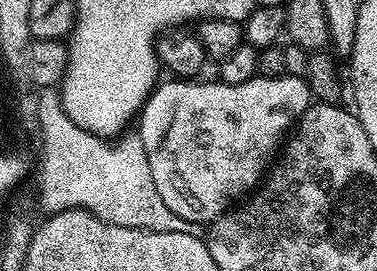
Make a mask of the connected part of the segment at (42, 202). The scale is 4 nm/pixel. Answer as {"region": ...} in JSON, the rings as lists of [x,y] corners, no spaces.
{"region":[[[44,101],[38,105],[38,123],[44,128],[44,178],[40,181],[40,197],[38,205],[45,214],[61,213],[67,209],[86,209],[111,225],[130,227],[131,229],[149,229],[159,233],[181,233],[203,238],[205,226],[199,221],[182,219],[182,215],[174,215],[166,203],[162,203],[162,195],[158,195],[158,187],[154,187],[154,175],[150,171],[150,163],[146,155],[146,147],[142,143],[139,132],[128,131],[115,139],[95,137],[90,147],[76,125],[70,125],[68,115],[59,104]]]}

